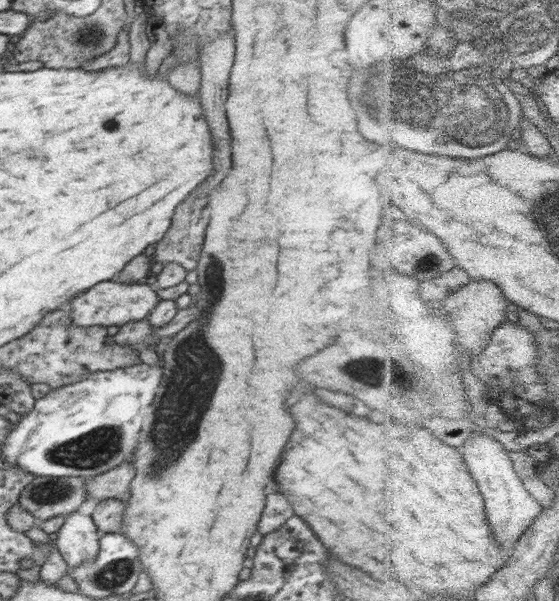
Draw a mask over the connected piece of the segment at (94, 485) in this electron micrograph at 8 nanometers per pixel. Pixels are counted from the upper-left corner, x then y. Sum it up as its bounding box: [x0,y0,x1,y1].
[87,460,136,502]

